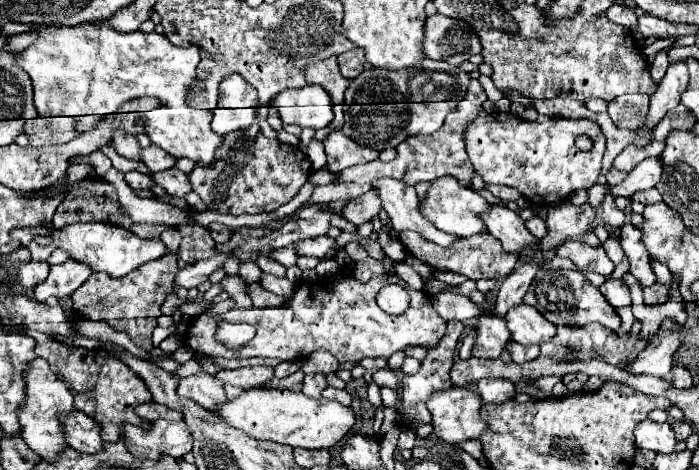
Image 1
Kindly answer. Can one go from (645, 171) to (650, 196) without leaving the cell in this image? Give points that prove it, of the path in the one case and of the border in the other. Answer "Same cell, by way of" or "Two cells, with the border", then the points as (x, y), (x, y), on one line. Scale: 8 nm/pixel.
Two cells, with the border (629, 199), (637, 191), (656, 188)

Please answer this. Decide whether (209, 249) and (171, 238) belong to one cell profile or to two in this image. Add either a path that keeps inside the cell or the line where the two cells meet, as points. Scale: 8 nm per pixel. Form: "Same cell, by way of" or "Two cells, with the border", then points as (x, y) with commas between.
Two cells, with the border (177, 254), (182, 239), (178, 228)

